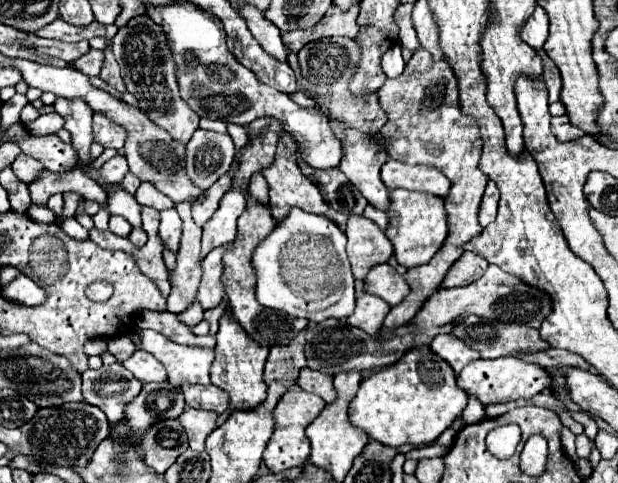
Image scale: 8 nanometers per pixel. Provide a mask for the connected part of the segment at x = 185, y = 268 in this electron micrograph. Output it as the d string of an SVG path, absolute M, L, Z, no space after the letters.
M188 203L176 205L180 219L184 221L184 233L180 239L180 249L176 255L176 269L170 271L172 291L168 295L168 311L182 313L196 301L196 291L202 275L200 259L200 235L202 229L194 223Z

